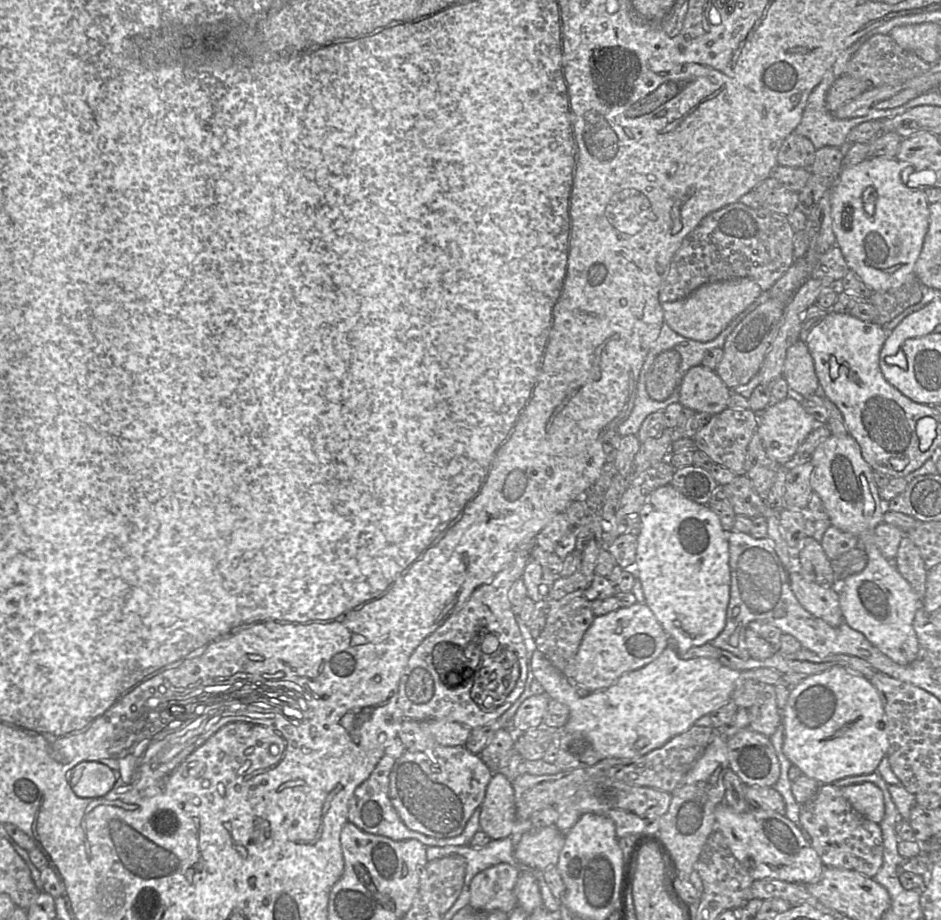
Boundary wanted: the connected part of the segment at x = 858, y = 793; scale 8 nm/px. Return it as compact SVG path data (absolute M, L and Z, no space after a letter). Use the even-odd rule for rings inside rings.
M871 782L842 787L843 796L858 813L879 824L885 812L882 791Z

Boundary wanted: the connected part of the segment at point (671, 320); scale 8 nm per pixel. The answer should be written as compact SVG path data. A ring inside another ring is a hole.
M748 277L706 283L683 299L662 303L663 321L686 338L708 342L715 339L761 292L760 286Z

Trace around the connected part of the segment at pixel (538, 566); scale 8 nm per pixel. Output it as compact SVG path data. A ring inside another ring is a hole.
M536 545L528 556L522 575L528 597L535 603L542 602L558 578L548 568L547 553Z

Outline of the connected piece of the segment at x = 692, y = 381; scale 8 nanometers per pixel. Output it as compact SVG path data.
M701 364L685 374L679 402L684 409L714 415L728 408L730 395L731 389L717 373Z

